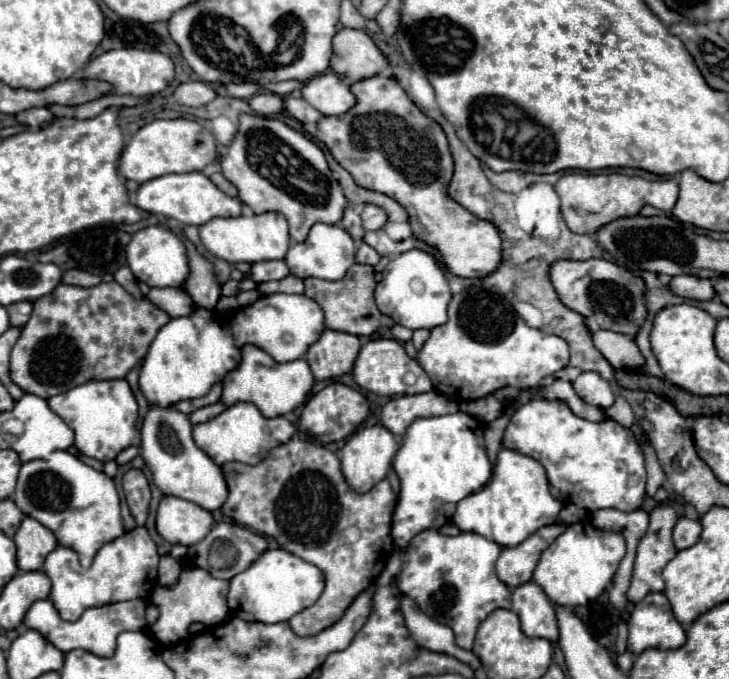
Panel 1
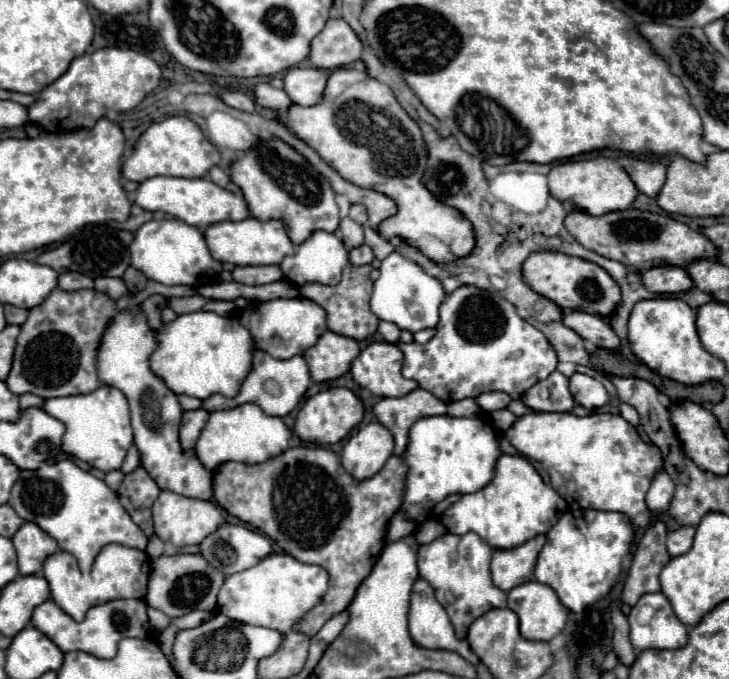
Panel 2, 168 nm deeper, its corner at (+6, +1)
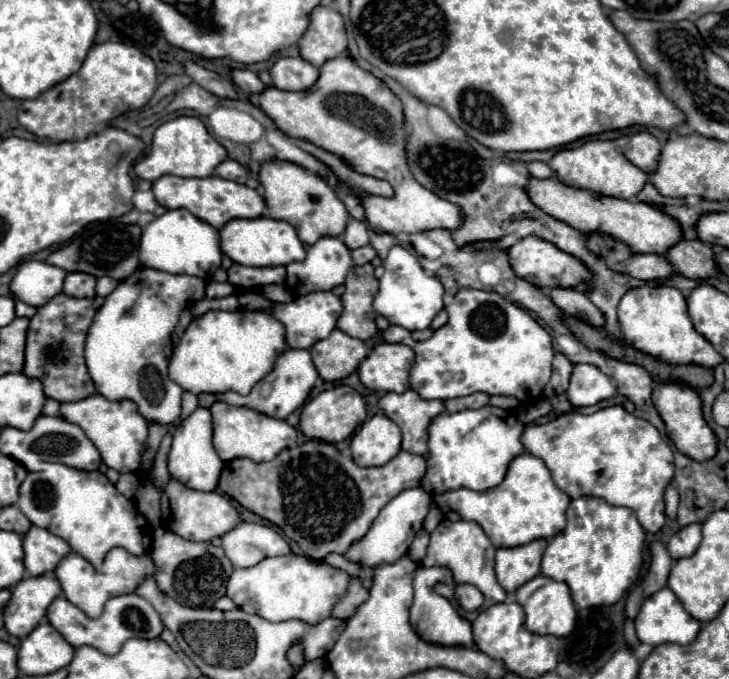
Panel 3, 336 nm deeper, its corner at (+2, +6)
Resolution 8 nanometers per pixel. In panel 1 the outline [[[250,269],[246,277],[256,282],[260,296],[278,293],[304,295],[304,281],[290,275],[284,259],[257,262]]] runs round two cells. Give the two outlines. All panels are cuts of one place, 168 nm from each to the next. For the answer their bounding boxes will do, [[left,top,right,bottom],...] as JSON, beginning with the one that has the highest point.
[[246,259,290,285],[256,276,304,296]]

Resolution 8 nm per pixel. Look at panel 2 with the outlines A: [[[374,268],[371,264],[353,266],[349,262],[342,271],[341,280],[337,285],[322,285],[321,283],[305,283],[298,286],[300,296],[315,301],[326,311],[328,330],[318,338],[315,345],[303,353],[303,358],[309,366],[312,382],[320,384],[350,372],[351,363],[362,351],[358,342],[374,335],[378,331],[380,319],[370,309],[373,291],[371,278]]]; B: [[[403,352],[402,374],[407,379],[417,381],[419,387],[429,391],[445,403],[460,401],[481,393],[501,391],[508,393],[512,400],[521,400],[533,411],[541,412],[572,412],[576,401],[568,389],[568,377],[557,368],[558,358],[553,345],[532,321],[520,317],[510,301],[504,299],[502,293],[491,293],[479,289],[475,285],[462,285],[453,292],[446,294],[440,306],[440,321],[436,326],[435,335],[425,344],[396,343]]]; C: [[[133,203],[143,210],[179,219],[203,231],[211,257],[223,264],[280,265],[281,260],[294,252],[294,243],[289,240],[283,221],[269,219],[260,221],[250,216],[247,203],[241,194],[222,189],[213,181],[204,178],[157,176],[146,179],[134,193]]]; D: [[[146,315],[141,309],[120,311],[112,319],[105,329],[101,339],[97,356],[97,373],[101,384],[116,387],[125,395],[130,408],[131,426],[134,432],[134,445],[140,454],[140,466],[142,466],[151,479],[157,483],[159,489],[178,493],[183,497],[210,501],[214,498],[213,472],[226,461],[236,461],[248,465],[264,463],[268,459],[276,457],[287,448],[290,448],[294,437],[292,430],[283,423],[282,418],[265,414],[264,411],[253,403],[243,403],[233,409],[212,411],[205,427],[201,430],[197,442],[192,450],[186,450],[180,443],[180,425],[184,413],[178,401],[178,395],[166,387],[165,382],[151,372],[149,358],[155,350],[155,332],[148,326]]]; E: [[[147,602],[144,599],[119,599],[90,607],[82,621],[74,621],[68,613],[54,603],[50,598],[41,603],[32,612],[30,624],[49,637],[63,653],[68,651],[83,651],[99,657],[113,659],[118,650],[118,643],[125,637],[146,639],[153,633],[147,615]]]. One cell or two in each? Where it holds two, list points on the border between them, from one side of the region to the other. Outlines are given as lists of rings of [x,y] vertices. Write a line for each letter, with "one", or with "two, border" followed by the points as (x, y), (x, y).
A: two, border (328, 330), (330, 329), (339, 334), (349, 336), (357, 342)
B: two, border (555, 370), (533, 384), (520, 399)
C: two, border (249, 216), (241, 220), (221, 220), (209, 224), (203, 231)
D: two, border (194, 449), (200, 462), (212, 472)
E: one

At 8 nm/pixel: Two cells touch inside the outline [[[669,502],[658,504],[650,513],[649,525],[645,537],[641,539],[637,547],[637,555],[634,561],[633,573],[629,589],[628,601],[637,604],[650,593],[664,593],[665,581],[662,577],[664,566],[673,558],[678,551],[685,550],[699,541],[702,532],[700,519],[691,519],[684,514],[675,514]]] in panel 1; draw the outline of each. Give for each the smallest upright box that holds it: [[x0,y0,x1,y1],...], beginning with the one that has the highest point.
[[627,502,679,604],[672,514,702,551]]

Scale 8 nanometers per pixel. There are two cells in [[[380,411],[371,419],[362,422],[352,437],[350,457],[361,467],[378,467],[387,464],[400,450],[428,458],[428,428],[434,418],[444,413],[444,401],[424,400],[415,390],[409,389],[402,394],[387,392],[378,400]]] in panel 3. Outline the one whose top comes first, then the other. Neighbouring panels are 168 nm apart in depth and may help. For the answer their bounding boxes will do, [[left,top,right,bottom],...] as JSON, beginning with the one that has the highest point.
[[378,390,444,458],[350,411,402,467]]

